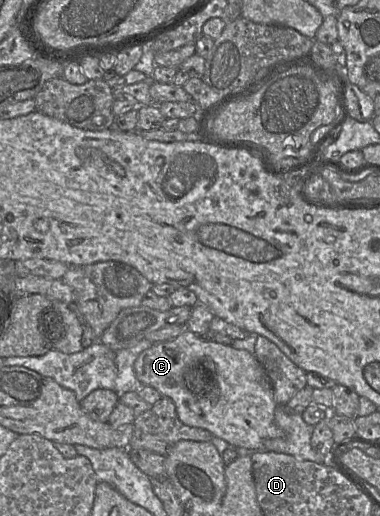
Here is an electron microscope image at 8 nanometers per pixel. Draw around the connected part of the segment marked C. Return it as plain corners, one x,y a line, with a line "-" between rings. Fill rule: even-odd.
187,330
174,339
153,343
142,351
134,363
134,371
143,385
155,388
162,396
173,400
182,423
206,429
234,447
263,450
265,441
285,436
285,432
275,422
277,403
271,381
255,355
247,350
206,341

